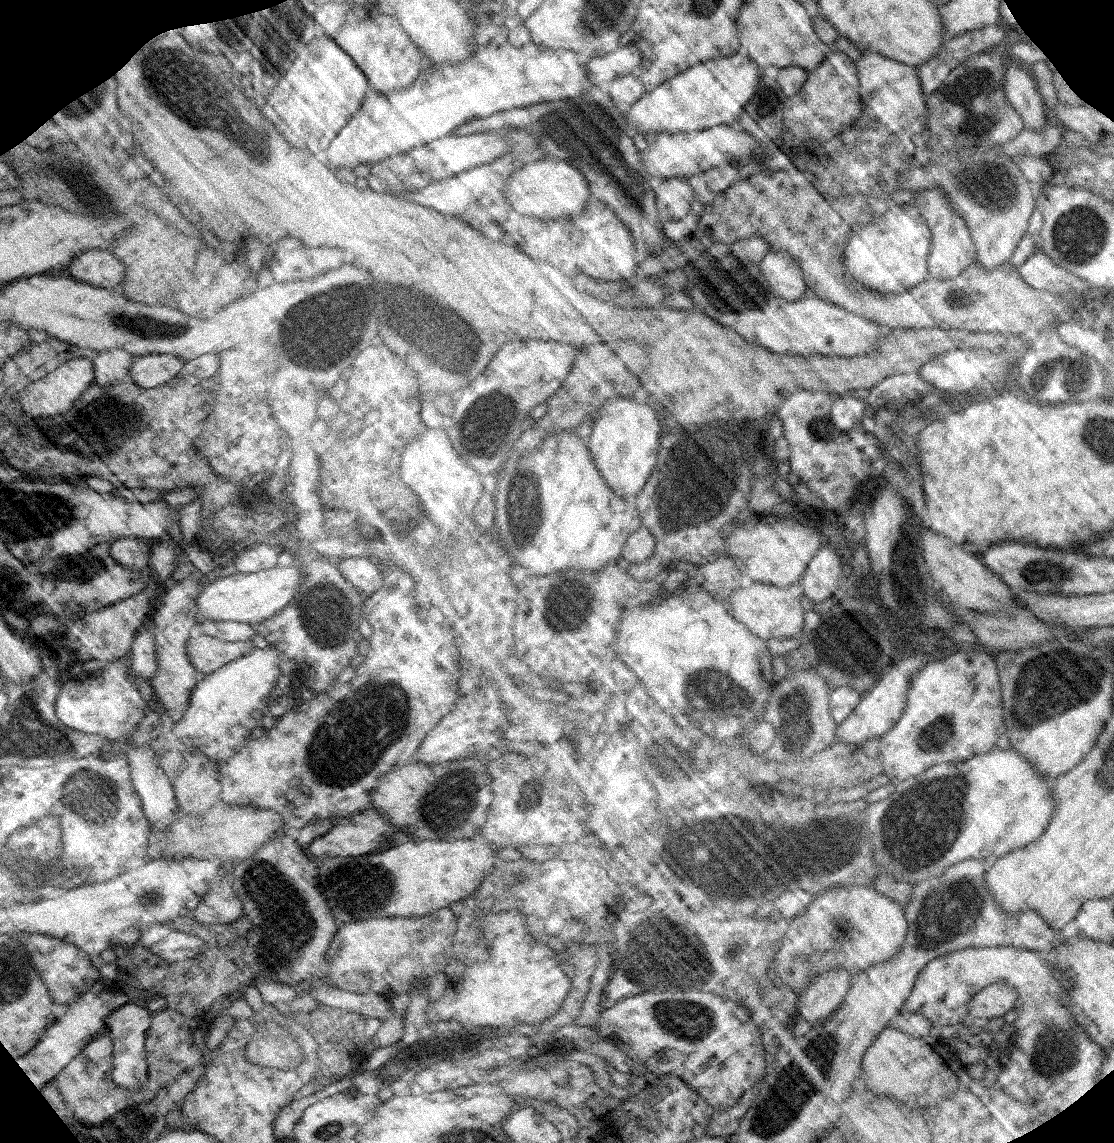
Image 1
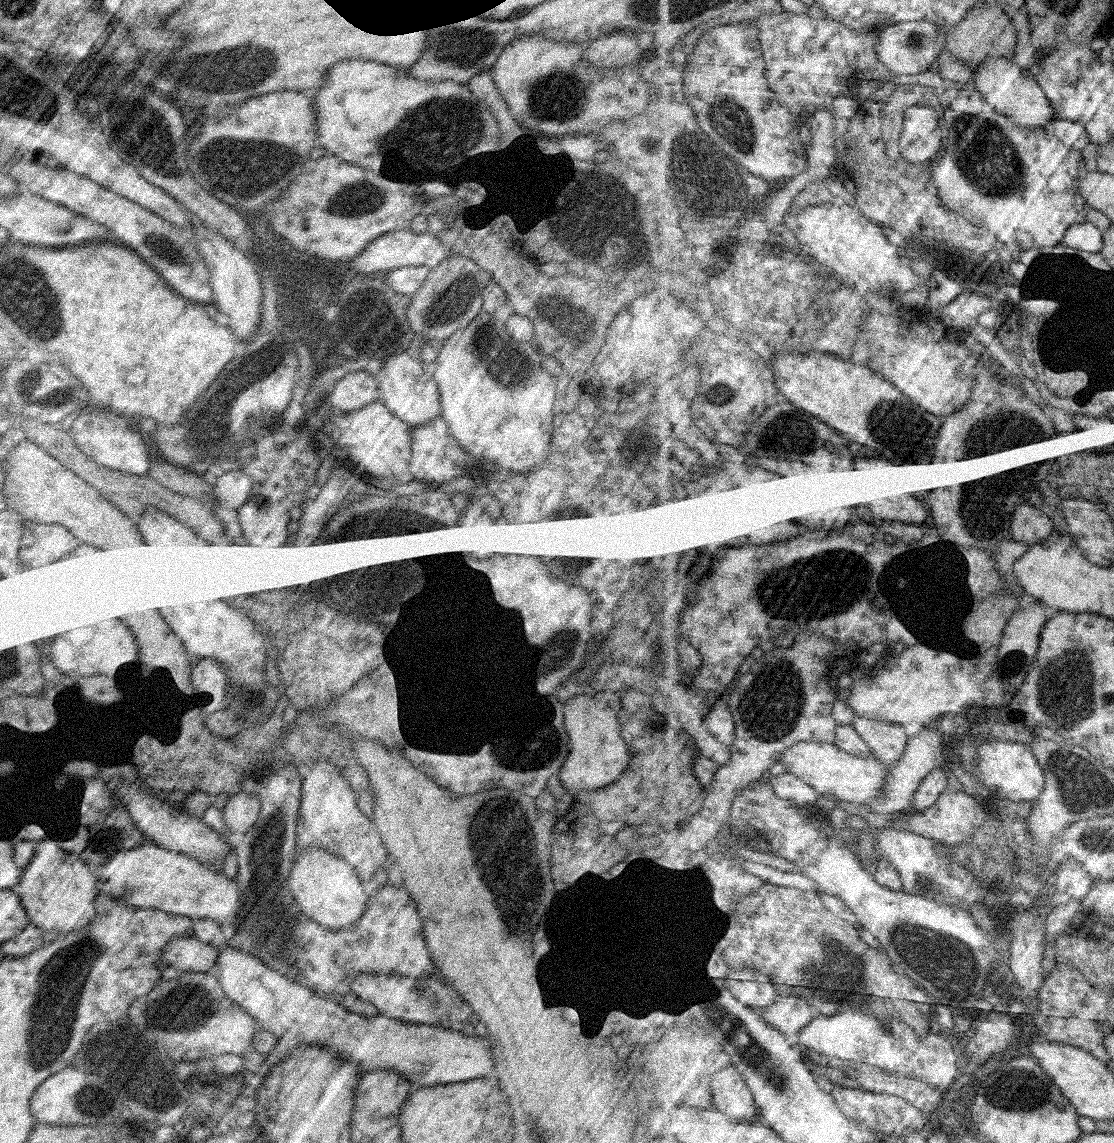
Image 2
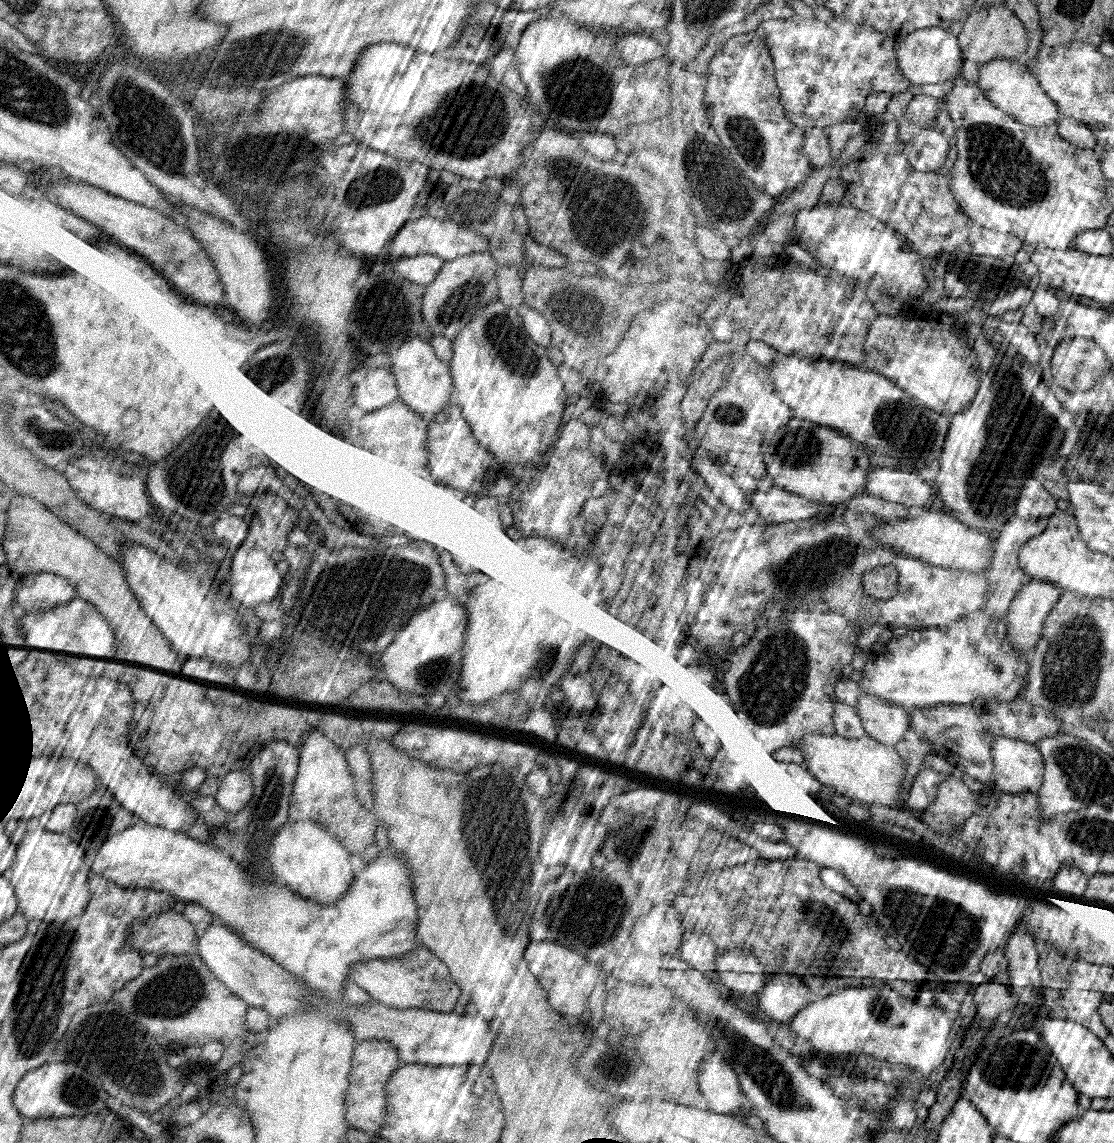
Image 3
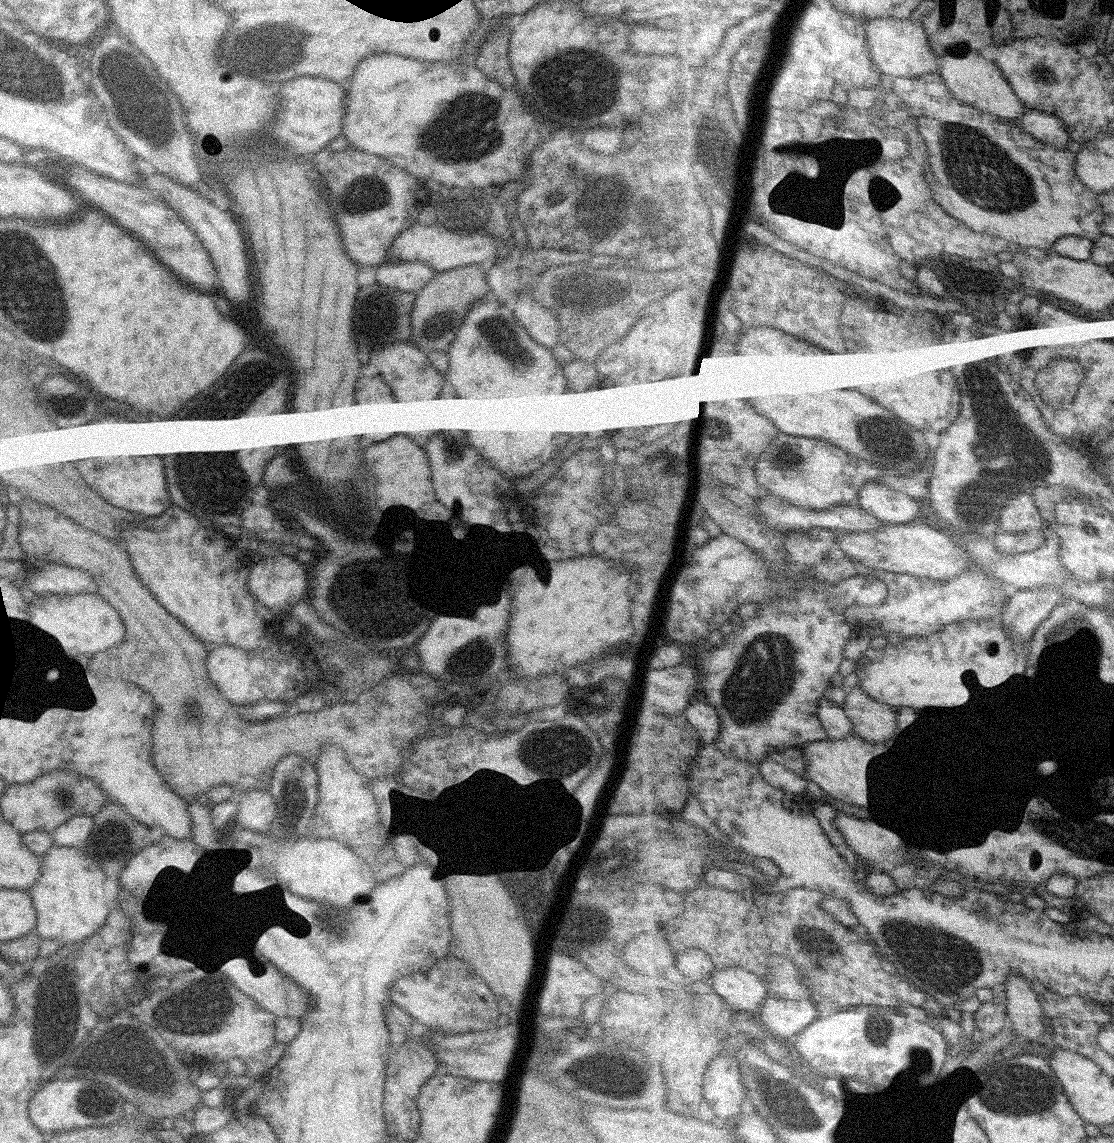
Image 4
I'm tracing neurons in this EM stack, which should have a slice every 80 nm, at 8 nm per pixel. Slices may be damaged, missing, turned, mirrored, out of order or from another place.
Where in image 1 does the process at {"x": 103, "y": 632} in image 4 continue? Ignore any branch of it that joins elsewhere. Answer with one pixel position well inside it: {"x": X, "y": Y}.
{"x": 887, "y": 255}

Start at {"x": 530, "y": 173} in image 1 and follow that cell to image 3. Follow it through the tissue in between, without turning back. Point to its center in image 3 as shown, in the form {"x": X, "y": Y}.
{"x": 308, "y": 860}

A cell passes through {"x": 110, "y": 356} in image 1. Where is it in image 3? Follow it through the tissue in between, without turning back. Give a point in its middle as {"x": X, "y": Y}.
{"x": 783, "y": 999}

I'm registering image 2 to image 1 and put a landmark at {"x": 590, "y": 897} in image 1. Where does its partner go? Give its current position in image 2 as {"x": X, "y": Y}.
{"x": 729, "y": 276}

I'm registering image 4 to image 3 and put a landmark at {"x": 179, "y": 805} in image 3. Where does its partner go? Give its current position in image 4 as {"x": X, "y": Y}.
{"x": 198, "y": 822}

